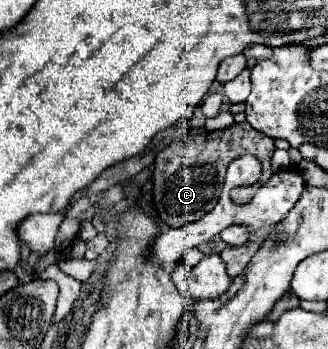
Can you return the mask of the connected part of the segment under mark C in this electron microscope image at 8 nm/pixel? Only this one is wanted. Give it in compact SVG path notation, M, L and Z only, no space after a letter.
M235 123L221 131L207 131L201 135L185 135L175 143L167 145L155 157L155 171L153 171L153 205L163 223L169 227L181 227L201 219L209 209L215 207L227 165L251 153L263 165L263 179L271 177L271 155L275 151L273 139L265 133L259 133L249 123Z

